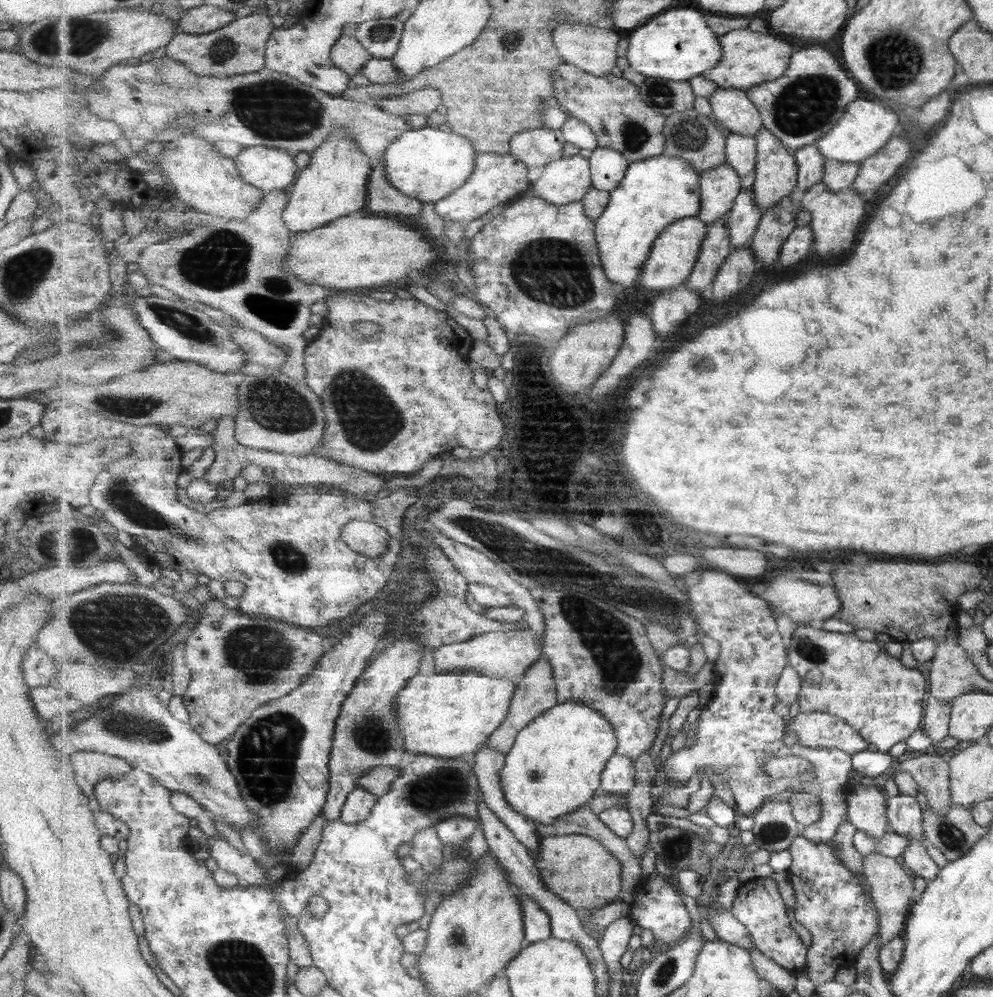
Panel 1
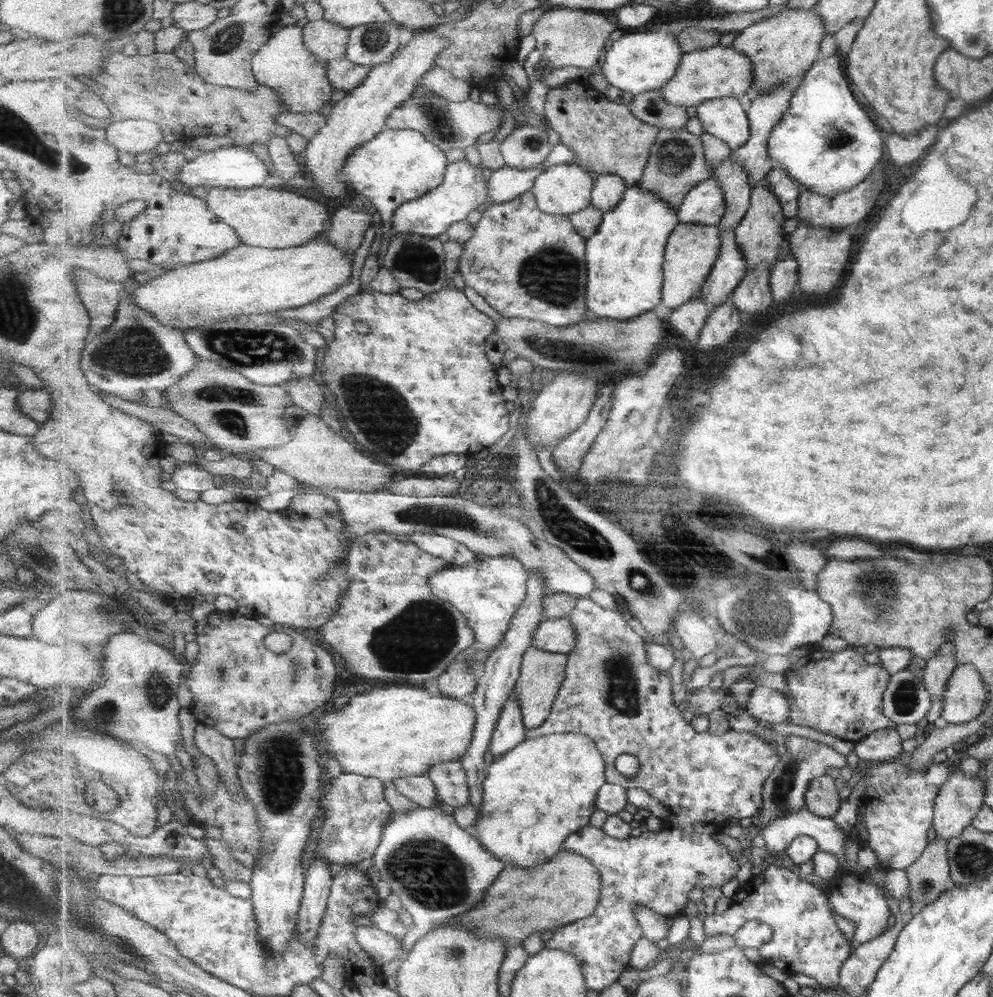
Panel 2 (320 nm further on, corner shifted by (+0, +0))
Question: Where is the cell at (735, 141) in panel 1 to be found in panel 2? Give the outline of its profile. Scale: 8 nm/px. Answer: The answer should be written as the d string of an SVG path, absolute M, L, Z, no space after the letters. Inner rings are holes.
M731 152L713 178L724 190L726 200L726 211L718 227L736 229L751 206L753 186L747 169L732 158Z

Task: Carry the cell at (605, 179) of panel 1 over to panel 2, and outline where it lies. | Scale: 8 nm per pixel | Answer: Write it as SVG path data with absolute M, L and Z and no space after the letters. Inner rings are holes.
M617 174L599 175L592 192L592 204L604 213L613 210L622 200L628 186Z

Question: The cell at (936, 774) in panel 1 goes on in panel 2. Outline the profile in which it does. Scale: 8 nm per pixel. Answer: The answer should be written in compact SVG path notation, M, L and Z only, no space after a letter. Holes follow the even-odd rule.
M935 836L914 861L904 869L909 881L906 896L911 903L929 904L954 886L948 874L946 841L942 838Z

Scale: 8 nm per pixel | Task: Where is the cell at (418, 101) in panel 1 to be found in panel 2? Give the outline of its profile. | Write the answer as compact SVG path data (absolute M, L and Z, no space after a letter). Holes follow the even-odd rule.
M438 62L428 70L420 84L450 101L463 102L469 100L471 96L472 84L453 76L452 72L443 68Z

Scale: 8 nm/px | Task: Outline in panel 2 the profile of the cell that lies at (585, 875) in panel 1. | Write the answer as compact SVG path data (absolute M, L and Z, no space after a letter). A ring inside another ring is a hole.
M562 848L547 864L527 869L517 865L507 865L497 881L488 888L484 899L475 908L456 916L449 923L461 924L469 930L474 928L482 936L498 936L503 942L507 942L507 946L523 944L526 938L536 932L555 931L558 927L593 916L600 903L602 882L601 873L597 866L593 865L592 860Z

